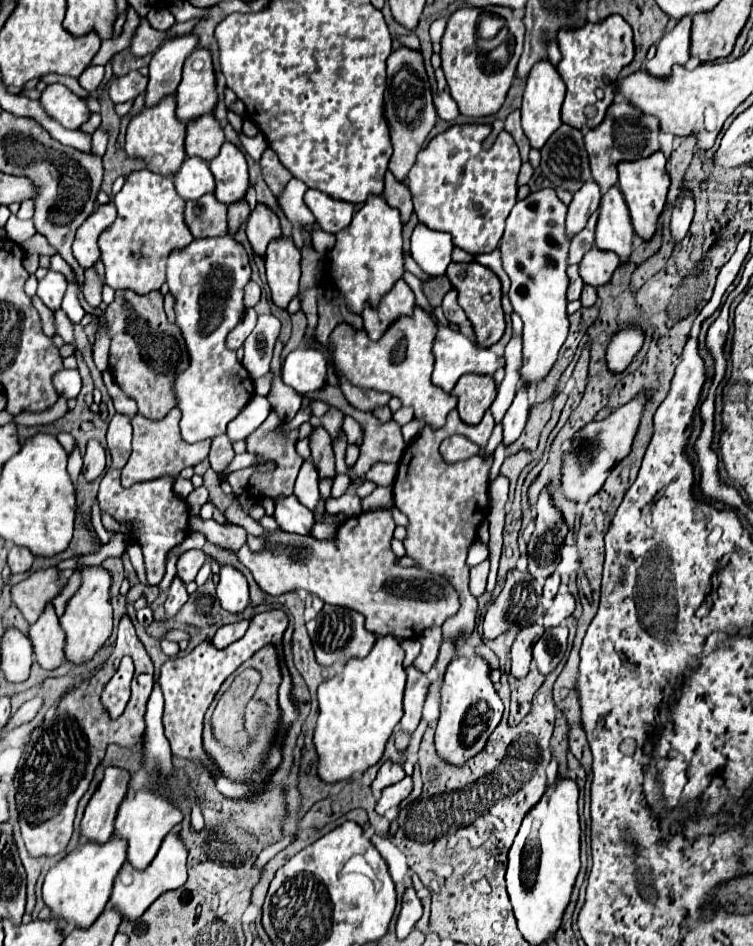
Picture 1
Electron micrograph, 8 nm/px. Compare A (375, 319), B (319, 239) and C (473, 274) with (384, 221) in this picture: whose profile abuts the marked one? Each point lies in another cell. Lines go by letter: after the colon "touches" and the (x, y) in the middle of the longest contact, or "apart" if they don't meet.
A: touches (380, 299)
B: touches (332, 247)
C: apart

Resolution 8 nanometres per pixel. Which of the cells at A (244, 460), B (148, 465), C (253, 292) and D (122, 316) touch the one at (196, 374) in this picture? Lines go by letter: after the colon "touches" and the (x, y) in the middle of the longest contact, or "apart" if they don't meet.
A: apart
B: touches (180, 431)
C: touches (243, 293)
D: touches (184, 367)

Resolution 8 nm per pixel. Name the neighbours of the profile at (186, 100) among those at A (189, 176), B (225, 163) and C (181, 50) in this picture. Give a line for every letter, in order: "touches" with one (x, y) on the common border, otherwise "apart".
A: apart
B: apart
C: touches (182, 69)

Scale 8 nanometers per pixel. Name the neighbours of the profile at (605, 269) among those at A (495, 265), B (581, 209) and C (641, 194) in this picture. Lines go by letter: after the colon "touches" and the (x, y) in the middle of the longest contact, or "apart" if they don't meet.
A: apart
B: apart
C: apart

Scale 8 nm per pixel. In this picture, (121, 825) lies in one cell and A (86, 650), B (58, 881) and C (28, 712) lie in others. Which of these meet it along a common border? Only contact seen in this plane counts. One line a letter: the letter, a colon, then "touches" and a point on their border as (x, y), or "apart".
A: apart
B: touches (126, 842)
C: apart

